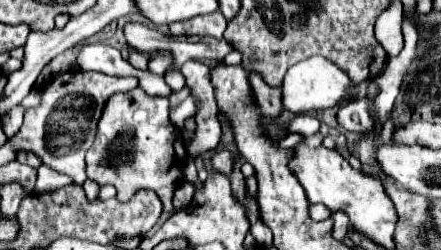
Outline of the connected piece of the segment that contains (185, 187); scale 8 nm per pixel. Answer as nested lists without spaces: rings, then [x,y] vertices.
[[[181,183],[175,191],[175,197],[173,197],[173,209],[175,211],[185,209],[193,199],[193,191],[195,191],[195,187],[191,183]]]

